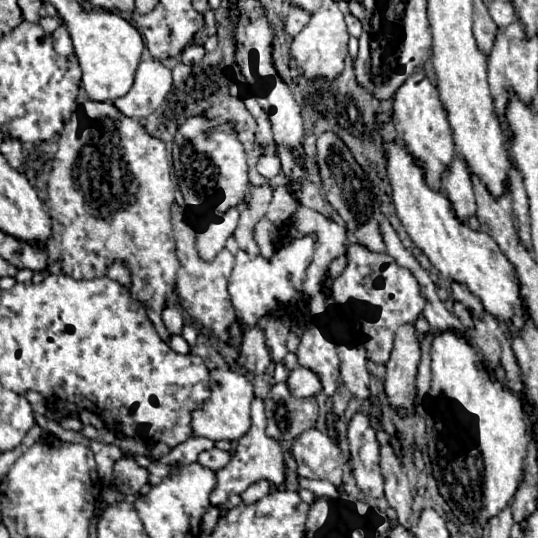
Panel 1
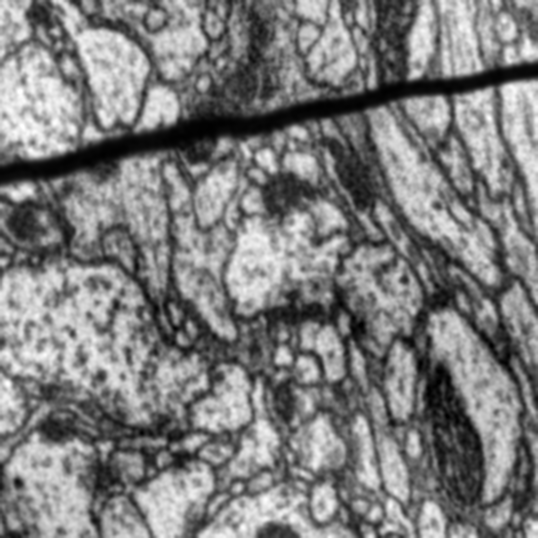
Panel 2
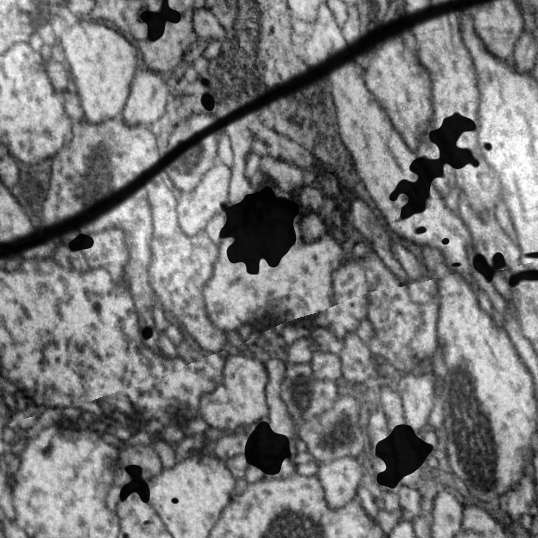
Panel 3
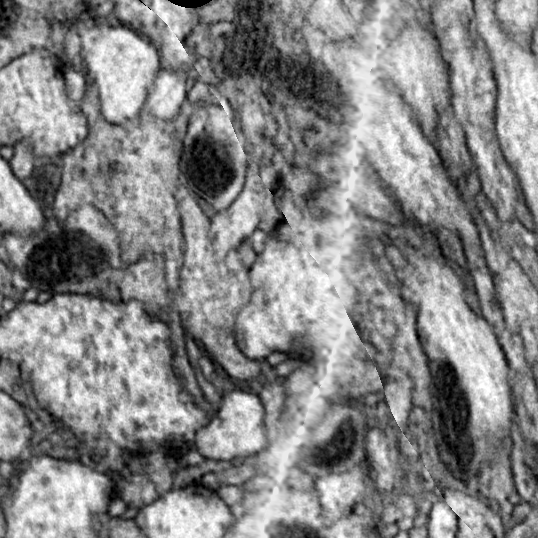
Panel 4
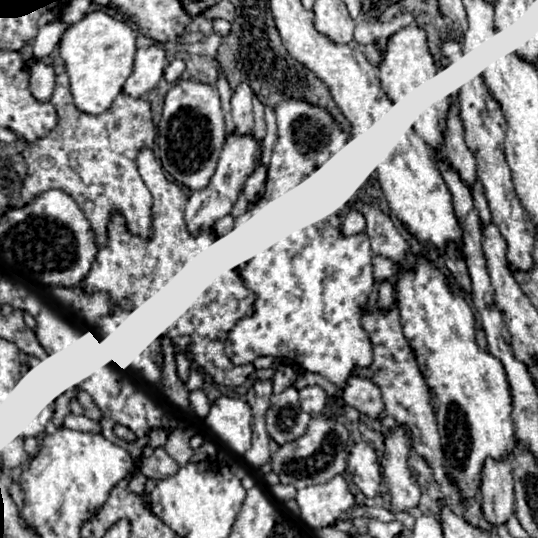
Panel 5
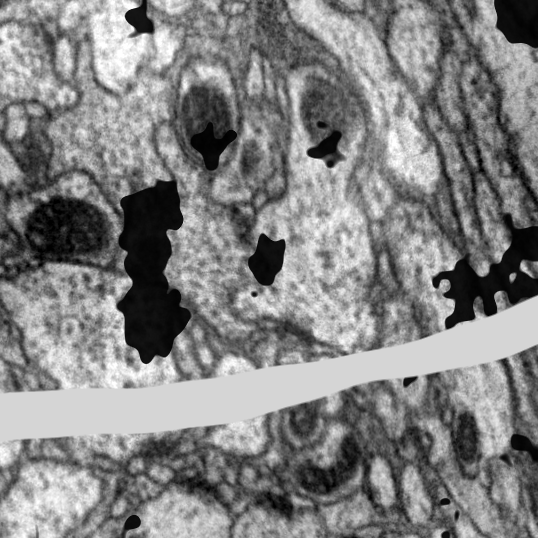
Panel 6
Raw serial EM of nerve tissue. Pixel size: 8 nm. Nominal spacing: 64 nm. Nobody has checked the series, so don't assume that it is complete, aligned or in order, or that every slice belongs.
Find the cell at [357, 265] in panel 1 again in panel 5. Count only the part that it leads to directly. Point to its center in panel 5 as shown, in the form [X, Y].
[407, 397]

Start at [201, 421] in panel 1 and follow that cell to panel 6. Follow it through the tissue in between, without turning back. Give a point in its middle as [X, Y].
[243, 432]

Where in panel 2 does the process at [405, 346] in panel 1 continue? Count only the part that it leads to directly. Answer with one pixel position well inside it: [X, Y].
[400, 372]

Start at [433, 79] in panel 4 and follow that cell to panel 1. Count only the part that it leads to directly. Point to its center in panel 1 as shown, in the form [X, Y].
[424, 128]

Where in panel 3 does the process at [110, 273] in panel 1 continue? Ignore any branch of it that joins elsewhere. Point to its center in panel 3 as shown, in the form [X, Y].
[110, 251]

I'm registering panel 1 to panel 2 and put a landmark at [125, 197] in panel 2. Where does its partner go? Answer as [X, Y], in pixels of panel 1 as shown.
[131, 225]

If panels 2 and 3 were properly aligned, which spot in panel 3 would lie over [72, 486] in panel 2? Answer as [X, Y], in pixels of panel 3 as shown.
[86, 483]

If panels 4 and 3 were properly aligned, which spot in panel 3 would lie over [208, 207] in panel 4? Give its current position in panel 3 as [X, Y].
[179, 179]

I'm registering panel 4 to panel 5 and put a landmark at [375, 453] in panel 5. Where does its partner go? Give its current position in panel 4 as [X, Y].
[393, 439]

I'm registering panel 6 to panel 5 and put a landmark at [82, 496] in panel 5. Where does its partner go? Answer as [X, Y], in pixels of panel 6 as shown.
[60, 526]

